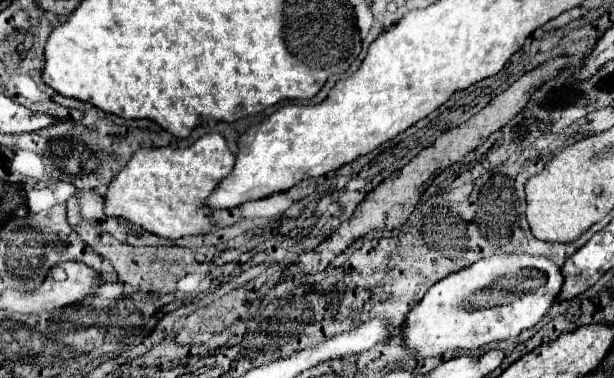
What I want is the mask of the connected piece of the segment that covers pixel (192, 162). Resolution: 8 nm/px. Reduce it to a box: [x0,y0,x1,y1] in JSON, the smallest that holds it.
[105,132,235,238]

